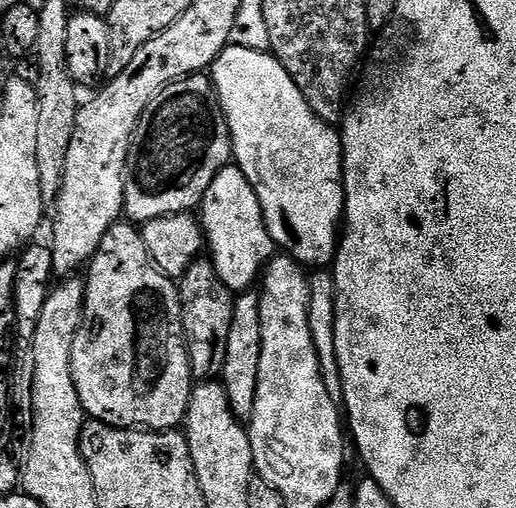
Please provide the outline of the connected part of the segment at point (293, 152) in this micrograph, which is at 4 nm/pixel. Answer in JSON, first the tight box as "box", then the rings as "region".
{"box":[209,45,343,266],"region":[[[228,45],[211,66],[209,76],[229,123],[234,164],[248,177],[260,200],[268,235],[300,265],[330,266],[343,221],[340,130],[311,110],[289,71],[262,48]]]}

